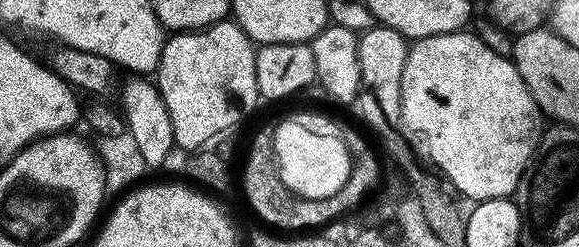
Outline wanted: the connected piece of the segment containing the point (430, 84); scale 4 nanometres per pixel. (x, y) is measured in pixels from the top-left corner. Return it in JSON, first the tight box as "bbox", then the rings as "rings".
{"bbox":[401,32,540,203],"rings":[[[459,32],[456,34],[441,34],[440,36],[432,36],[431,38],[420,38],[407,49],[404,76],[402,77],[401,129],[406,129],[407,132],[422,145],[423,152],[434,161],[435,167],[433,166],[433,169],[437,171],[447,183],[450,181],[464,197],[474,198],[473,201],[475,203],[483,202],[489,198],[508,198],[517,191],[518,181],[522,178],[522,173],[526,171],[526,166],[530,163],[530,158],[534,155],[534,147],[540,137],[538,118],[540,119],[538,105],[534,102],[532,92],[528,92],[528,88],[524,84],[520,72],[514,67],[513,61],[504,56],[496,56],[496,52],[489,50],[489,48],[478,39],[477,33]]]}

